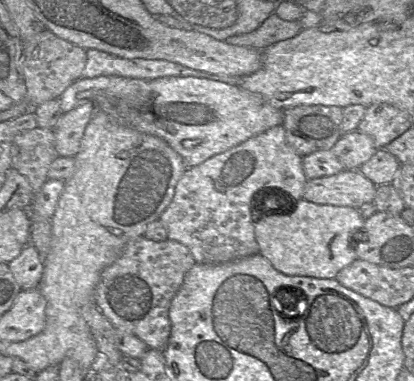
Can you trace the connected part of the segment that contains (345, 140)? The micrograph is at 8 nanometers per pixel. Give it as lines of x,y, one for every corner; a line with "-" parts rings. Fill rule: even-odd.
358,130
343,134
330,149
344,167
344,170
358,170
377,152
374,140

